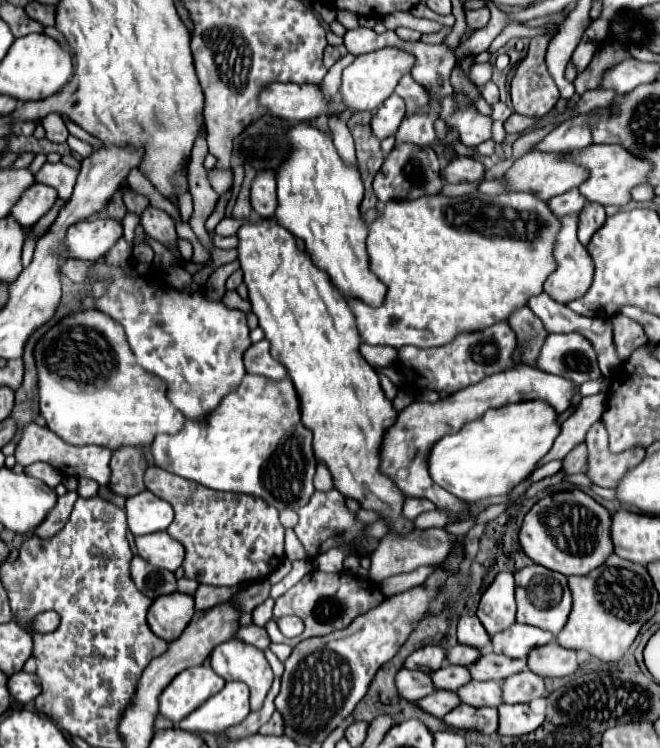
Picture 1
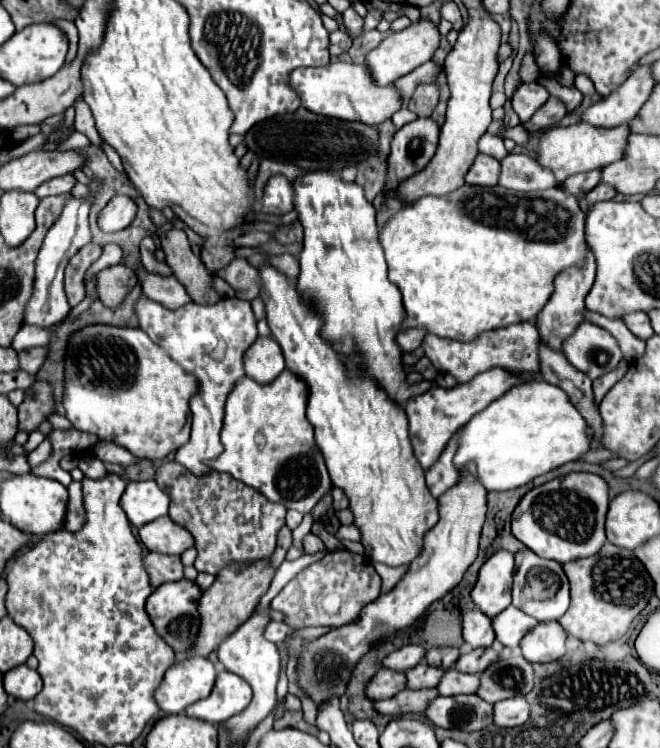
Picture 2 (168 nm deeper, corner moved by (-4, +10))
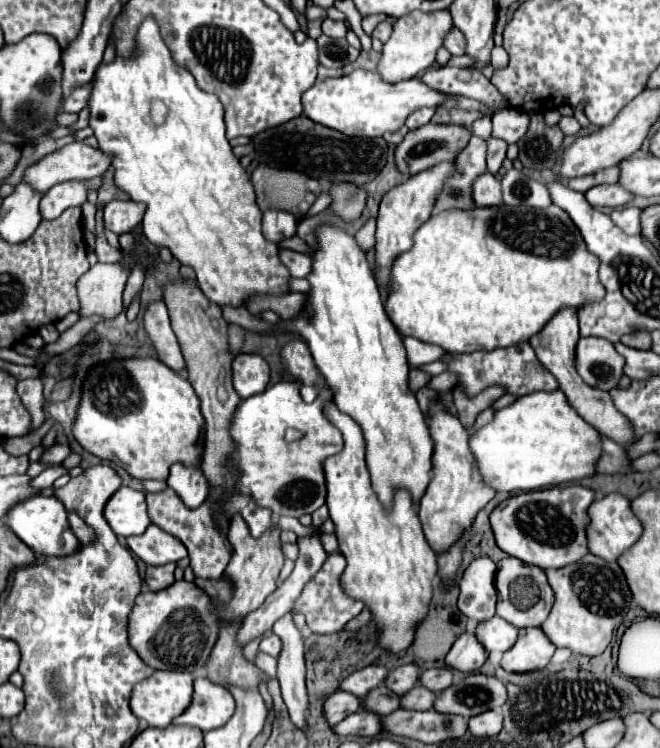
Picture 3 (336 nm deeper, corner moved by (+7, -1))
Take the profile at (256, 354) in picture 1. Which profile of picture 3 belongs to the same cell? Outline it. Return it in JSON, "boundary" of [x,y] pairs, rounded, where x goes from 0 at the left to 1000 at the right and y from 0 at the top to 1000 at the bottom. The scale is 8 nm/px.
{"boundary":[[[358,475],[352,483],[352,504],[364,533],[376,533],[376,528],[388,528],[403,520],[409,493],[394,475]]]}

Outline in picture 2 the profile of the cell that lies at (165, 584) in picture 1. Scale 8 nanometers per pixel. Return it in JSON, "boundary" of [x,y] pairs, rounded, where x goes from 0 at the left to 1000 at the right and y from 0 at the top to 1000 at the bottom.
{"boundary":[[[223,738],[217,743],[217,757],[226,767],[232,786],[241,786],[250,778],[265,778],[265,775],[277,773],[277,754],[274,754],[271,743]]]}

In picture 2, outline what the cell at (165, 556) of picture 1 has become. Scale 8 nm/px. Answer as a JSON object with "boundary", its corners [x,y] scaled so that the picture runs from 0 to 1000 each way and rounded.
{"boundary":[[[256,690],[238,693],[211,706],[211,719],[229,738],[274,741],[292,730],[292,717]]]}

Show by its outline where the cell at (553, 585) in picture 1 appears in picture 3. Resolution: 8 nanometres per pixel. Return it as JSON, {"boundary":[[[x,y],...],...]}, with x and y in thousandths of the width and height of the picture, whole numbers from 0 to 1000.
{"boundary":[[[764,745],[755,750],[755,763],[752,763],[752,793],[755,793],[755,806],[752,806],[752,822],[767,828],[770,833],[782,838],[818,838],[824,828],[830,825],[839,803],[836,785],[827,777],[827,769],[818,758],[800,755],[782,745]]]}

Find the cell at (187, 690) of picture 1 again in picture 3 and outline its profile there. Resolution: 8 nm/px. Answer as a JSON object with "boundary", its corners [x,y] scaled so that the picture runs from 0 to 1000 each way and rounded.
{"boundary":[[[233,897],[224,908],[212,910],[197,929],[197,948],[211,961],[211,977],[226,972],[255,972],[291,937],[291,900],[282,897]]]}

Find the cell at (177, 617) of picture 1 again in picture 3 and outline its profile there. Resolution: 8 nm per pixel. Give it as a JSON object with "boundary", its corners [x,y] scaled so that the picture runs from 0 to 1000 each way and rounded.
{"boundary":[[[276,774],[276,777],[264,777],[258,785],[245,790],[224,790],[206,798],[194,825],[194,860],[212,876],[212,881],[230,894],[294,900],[312,889],[327,857],[330,857],[327,817],[321,817],[318,798],[306,787],[300,787],[294,779],[285,779]]]}

